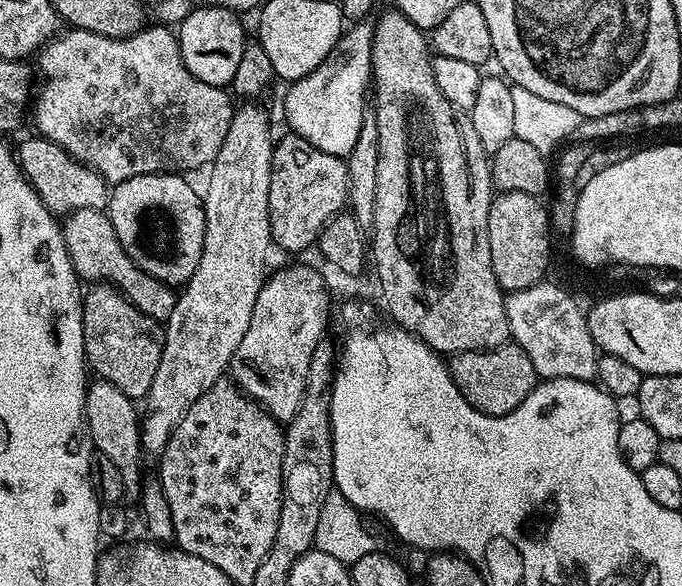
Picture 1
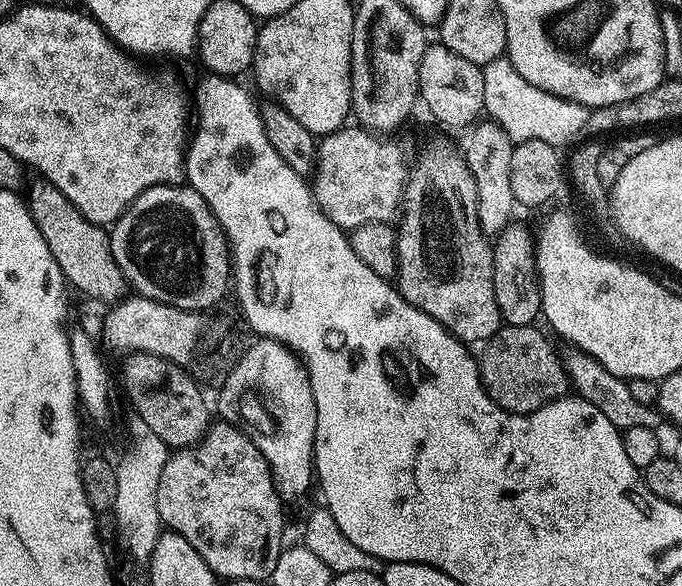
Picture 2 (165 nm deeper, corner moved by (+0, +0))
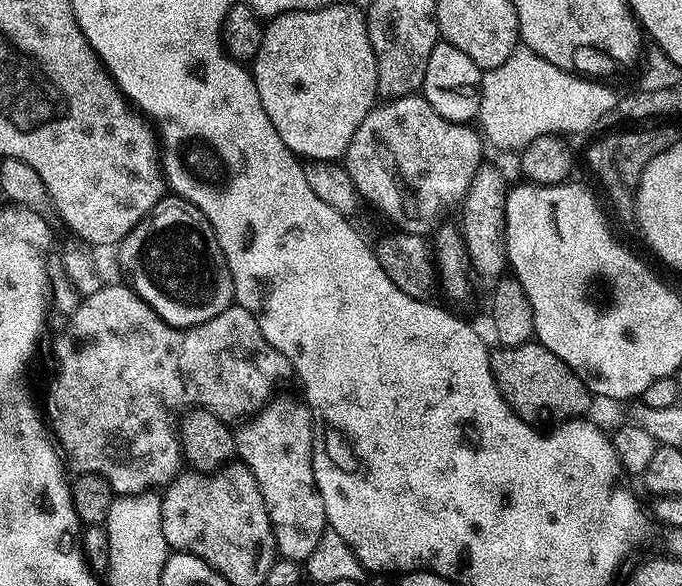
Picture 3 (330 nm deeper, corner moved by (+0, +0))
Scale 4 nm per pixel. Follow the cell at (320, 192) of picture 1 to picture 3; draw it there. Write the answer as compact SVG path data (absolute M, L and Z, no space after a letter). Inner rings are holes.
M413 94L388 98L373 106L366 118L362 118L362 126L354 130L354 138L342 164L350 178L354 178L354 186L361 197L365 201L370 200L384 215L389 216L400 227L397 229L427 237L443 225L440 223L452 211L453 215L463 205L464 196L485 163L484 148L486 144L481 133L471 123L459 124L442 118L442 114L438 114L438 110L434 110L423 95Z

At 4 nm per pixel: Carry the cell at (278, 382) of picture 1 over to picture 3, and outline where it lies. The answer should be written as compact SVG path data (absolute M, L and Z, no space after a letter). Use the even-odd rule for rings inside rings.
M268 406L258 415L235 429L236 456L239 463L246 465L250 474L262 490L262 502L266 502L266 514L270 514L270 526L274 530L277 553L285 560L307 562L318 546L324 529L328 527L326 510L322 506L322 494L314 482L312 465L312 411L306 406L300 408L272 408Z

